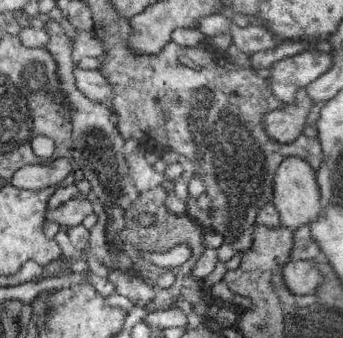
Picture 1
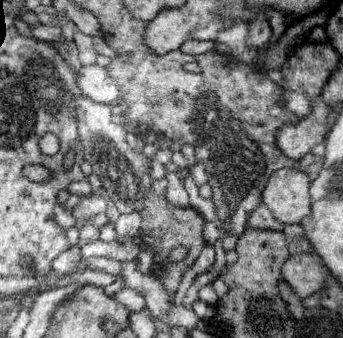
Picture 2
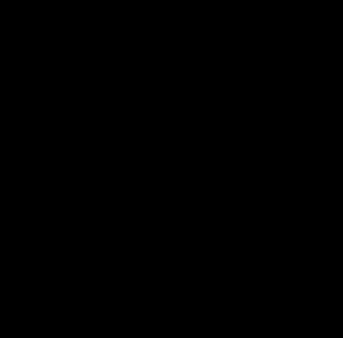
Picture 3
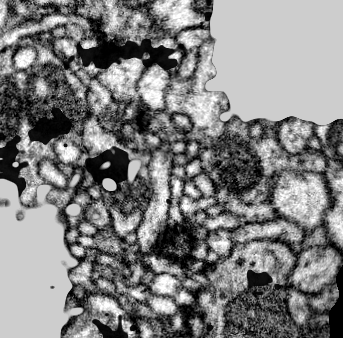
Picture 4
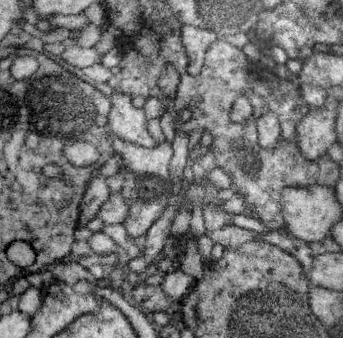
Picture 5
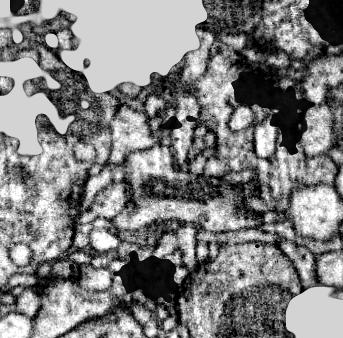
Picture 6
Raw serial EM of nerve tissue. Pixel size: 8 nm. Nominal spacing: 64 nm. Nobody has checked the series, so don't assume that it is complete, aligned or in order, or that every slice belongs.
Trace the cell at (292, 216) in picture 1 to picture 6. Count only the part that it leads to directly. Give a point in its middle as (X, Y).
(317, 211)

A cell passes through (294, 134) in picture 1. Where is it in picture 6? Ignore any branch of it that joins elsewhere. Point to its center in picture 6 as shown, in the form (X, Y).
(316, 134)

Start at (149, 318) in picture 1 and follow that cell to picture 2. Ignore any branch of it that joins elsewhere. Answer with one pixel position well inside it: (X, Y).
(179, 317)

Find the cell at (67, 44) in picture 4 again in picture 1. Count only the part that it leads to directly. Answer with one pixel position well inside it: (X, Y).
(30, 37)

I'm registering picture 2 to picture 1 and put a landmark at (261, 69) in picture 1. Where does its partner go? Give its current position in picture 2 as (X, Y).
(265, 71)

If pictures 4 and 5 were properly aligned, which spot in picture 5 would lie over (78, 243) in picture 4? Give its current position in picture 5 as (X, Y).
(83, 243)

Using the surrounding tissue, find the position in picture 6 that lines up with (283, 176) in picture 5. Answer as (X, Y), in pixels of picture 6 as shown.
(280, 174)

